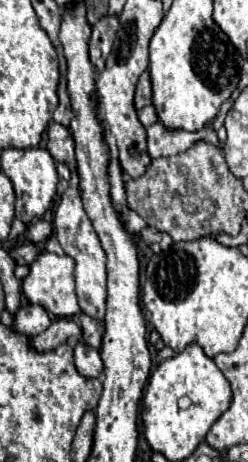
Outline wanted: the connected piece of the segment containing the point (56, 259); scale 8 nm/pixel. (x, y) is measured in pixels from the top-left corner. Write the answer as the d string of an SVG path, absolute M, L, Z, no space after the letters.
M42 251L36 257L36 261L30 265L30 273L22 281L22 293L30 303L44 307L48 313L52 313L56 317L78 315L80 307L78 307L76 291L74 291L74 261L72 261L72 257Z

